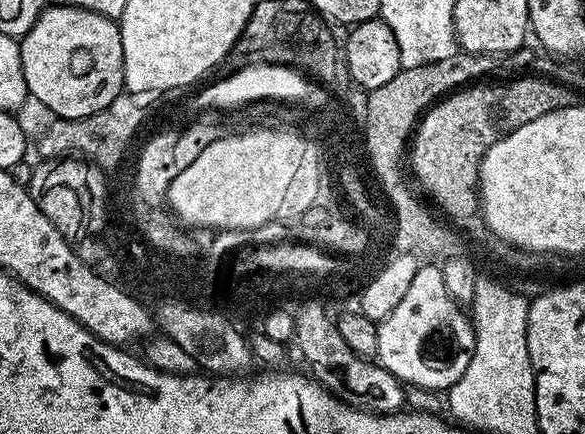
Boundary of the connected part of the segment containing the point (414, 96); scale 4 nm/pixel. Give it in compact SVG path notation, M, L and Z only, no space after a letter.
M524 46L518 48L516 52L506 54L456 50L449 58L441 58L441 62L400 68L396 76L389 78L389 82L385 82L385 86L370 89L365 109L365 117L367 116L365 143L370 167L374 175L375 172L379 175L385 196L395 196L395 200L399 200L399 208L415 208L415 202L420 198L416 189L414 187L411 189L403 181L405 153L408 151L409 141L417 127L417 117L420 113L432 107L440 98L472 82L482 81L484 78L511 78L516 74L550 73L552 57L540 54L534 47L532 48Z

